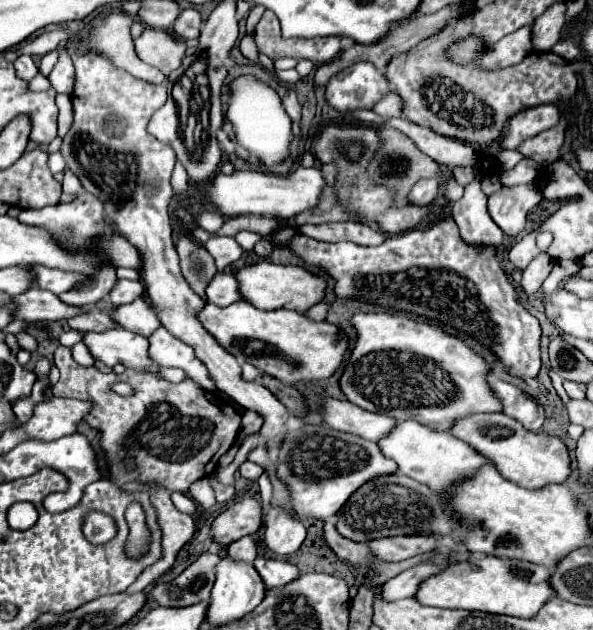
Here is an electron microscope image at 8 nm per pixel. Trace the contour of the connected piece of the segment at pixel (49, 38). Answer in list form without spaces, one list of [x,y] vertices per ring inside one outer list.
[[[59,29],[57,31],[45,31],[45,33],[41,33],[39,37],[35,37],[31,43],[27,43],[25,47],[22,47],[16,53],[19,56],[27,54],[43,57],[45,53],[57,49],[57,45],[59,45],[61,39],[67,39],[67,33],[65,31],[59,31]]]

